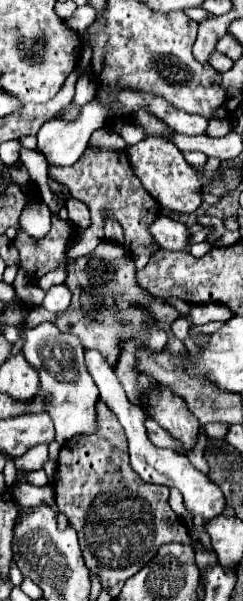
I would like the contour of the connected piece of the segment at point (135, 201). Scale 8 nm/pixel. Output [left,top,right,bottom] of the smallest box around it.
[48,148,160,256]

